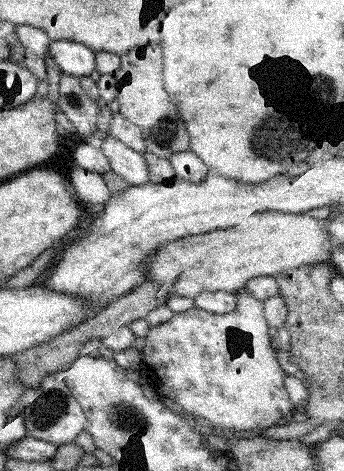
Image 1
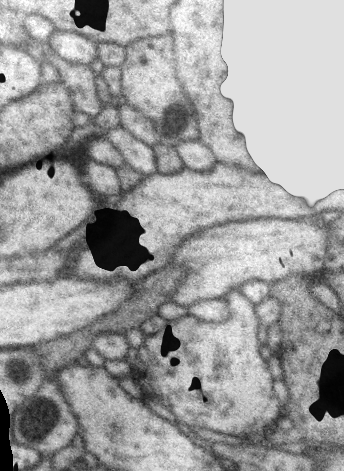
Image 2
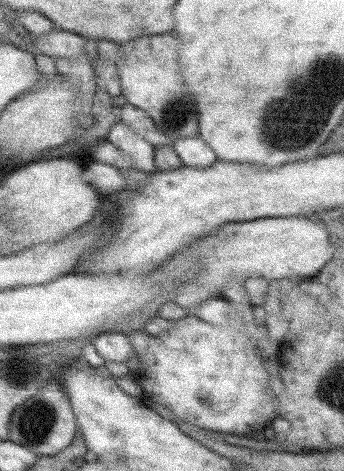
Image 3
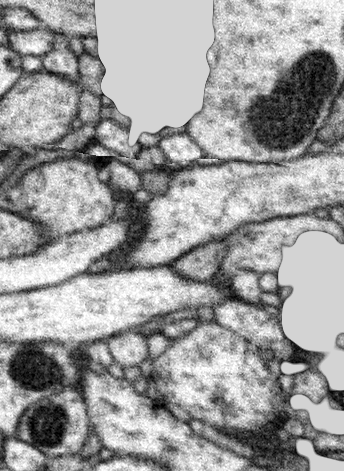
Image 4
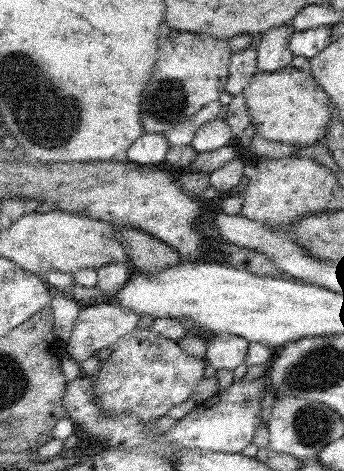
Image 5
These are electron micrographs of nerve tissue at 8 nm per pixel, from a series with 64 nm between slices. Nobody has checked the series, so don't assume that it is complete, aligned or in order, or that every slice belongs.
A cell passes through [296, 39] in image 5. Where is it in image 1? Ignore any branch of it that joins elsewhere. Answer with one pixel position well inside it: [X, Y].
[75, 59]

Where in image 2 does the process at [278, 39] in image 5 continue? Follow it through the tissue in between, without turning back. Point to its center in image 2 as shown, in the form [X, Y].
[80, 79]

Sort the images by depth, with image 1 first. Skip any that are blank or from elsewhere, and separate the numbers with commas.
1, 2, 3, 4, 5

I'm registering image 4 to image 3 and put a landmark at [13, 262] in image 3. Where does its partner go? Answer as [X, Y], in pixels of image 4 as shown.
[26, 262]

